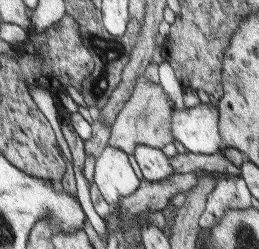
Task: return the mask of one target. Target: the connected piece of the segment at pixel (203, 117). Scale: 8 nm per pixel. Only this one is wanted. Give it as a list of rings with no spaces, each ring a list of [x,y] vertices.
[[[215,103],[194,107],[172,108],[171,131],[177,141],[196,154],[220,153],[222,139],[218,130],[219,112]]]

